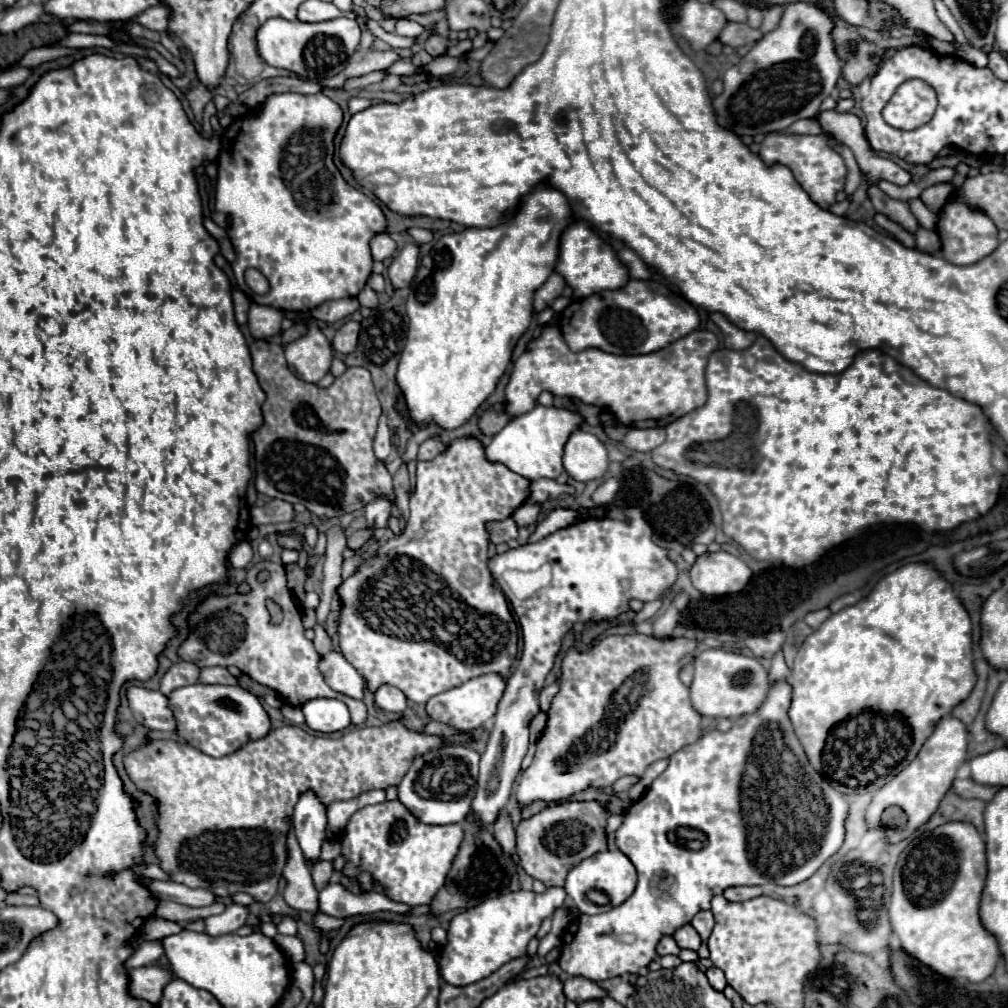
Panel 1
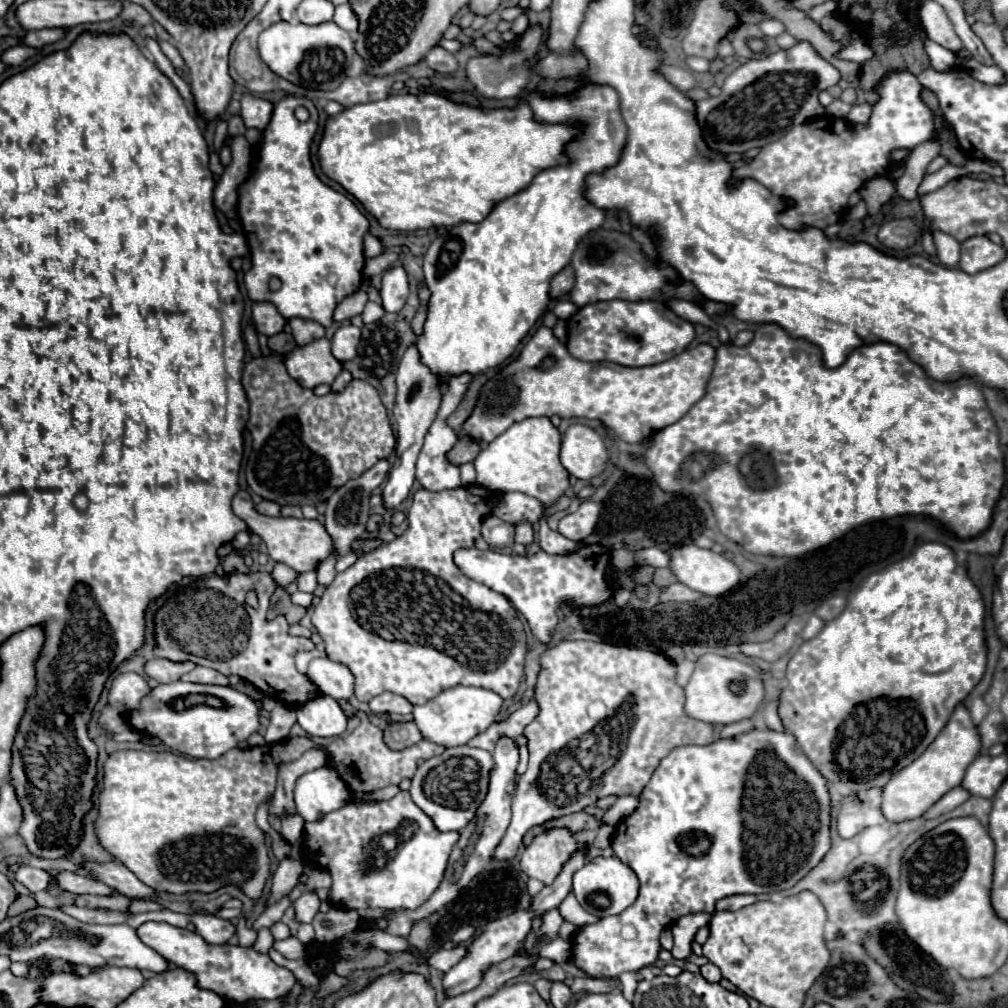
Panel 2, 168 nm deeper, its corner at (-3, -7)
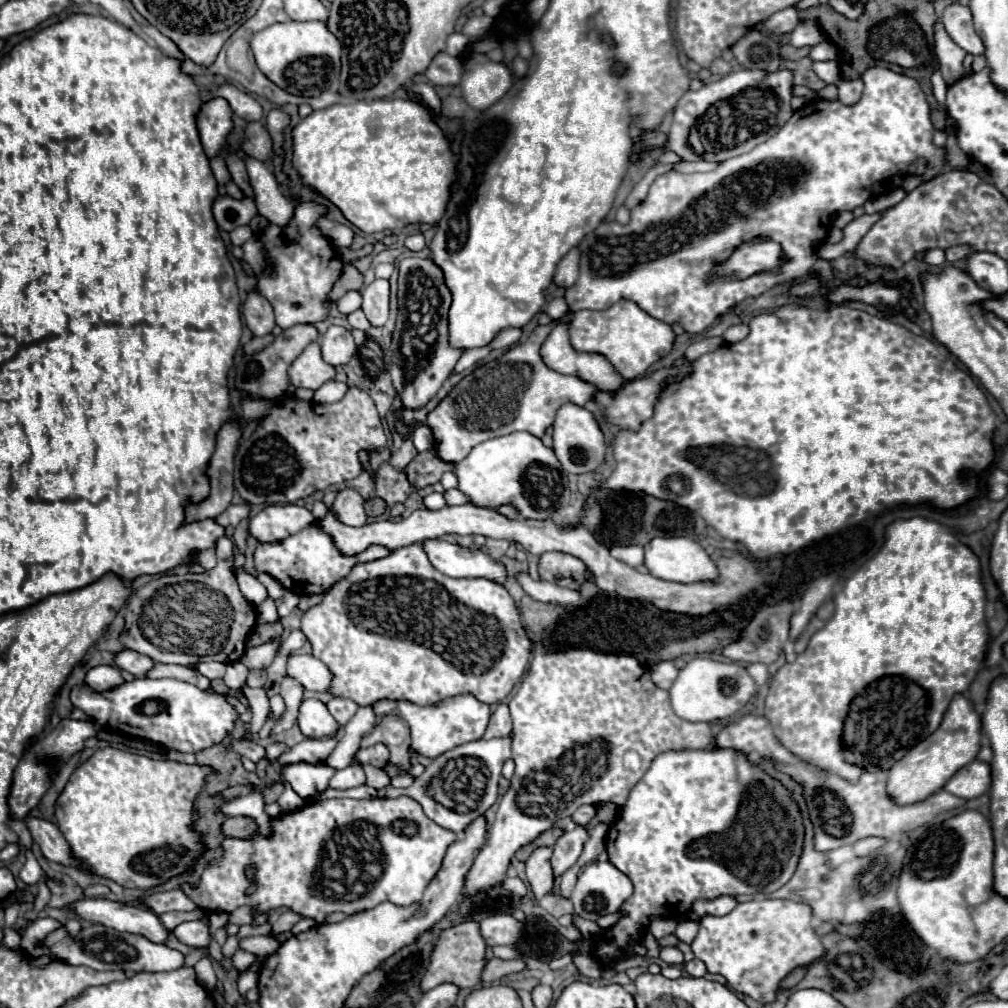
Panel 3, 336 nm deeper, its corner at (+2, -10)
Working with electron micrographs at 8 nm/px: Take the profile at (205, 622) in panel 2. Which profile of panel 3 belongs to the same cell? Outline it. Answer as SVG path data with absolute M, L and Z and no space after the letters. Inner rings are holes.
M232 539L216 541L216 557L218 565L206 573L162 575L136 591L126 609L126 631L120 637L124 647L168 665L238 661L246 635L256 625L256 607L238 589Z

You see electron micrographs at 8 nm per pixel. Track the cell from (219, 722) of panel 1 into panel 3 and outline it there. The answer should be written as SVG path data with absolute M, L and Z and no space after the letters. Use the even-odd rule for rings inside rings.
M134 679L106 693L98 693L88 685L74 687L70 695L72 703L90 715L98 725L128 733L134 737L160 743L170 751L180 753L200 753L208 747L222 743L234 729L238 721L238 711L228 703L226 695L202 691L190 683L178 679ZM158 701L158 713L146 713L146 705Z

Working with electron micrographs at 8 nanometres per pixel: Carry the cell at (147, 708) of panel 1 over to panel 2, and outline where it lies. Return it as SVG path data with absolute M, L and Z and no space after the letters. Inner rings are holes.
M135 672L115 674L109 686L109 704L121 710L131 710L131 706L135 706L135 702L139 702L139 698L147 694L147 690L151 688L147 686L143 676Z

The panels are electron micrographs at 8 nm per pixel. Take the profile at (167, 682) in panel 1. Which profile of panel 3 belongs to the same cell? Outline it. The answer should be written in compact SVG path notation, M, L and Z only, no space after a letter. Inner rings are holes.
M124 649L122 653L116 655L116 665L128 673L132 673L134 677L144 677L156 663L140 653L134 653L130 649Z

